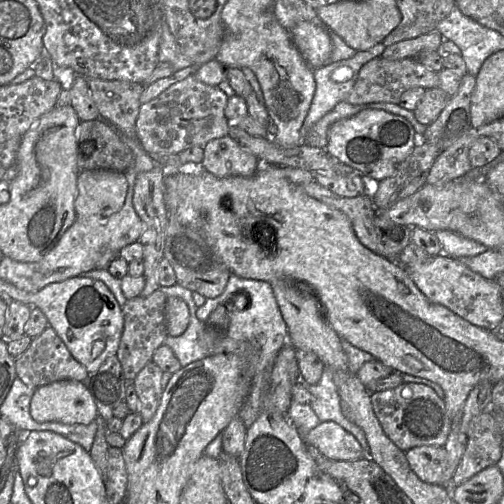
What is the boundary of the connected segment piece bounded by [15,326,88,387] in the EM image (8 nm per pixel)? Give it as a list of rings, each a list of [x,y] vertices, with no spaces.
[[[47,327],[33,338],[29,347],[15,359],[16,377],[25,385],[40,387],[61,380],[83,381],[88,376],[86,368],[69,352],[52,327]]]

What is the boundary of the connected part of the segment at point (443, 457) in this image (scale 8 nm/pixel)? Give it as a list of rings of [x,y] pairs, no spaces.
[[[443,446],[413,447],[405,451],[405,457],[420,480],[440,484],[447,462],[447,453]]]

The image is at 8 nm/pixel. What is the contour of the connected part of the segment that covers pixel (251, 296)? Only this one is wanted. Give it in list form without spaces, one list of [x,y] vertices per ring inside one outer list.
[[[231,273],[224,291],[215,298],[206,299],[202,306],[197,307],[197,318],[206,322],[209,315],[219,305],[224,305],[228,309],[230,322],[227,335],[231,339],[236,341],[257,340],[259,343],[258,352],[249,360],[244,360],[247,363],[250,391],[238,412],[238,417],[248,428],[264,409],[264,397],[269,389],[272,367],[281,348],[289,344],[288,329],[279,310],[271,284],[267,281],[241,278]]]

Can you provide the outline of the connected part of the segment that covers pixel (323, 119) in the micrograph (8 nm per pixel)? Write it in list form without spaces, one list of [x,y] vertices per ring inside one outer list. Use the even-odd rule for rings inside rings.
[[[380,42],[367,50],[356,51],[355,54],[348,59],[343,59],[313,69],[316,89],[300,129],[302,142],[305,142],[310,146],[325,149],[327,145],[328,130],[335,122],[350,118],[364,109],[369,109],[369,104],[346,104],[335,109],[334,107],[339,102],[345,101],[357,79],[360,68],[369,60],[380,57],[384,49],[384,44]]]

